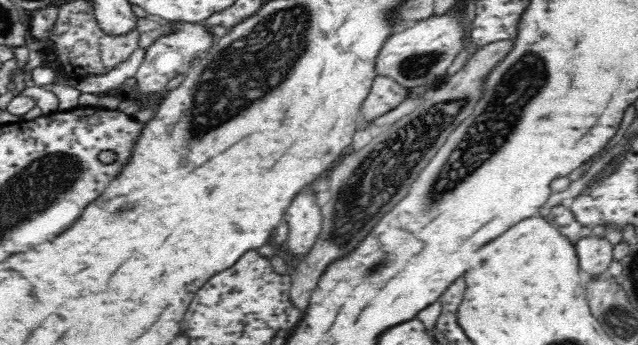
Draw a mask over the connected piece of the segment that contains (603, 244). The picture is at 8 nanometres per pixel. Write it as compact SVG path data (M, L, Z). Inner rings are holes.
M585 236L575 245L580 267L593 276L599 275L613 261L614 245L605 236Z

